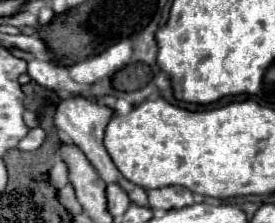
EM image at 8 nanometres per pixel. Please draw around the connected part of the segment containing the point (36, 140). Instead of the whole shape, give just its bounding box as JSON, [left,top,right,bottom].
[17,126,46,151]

